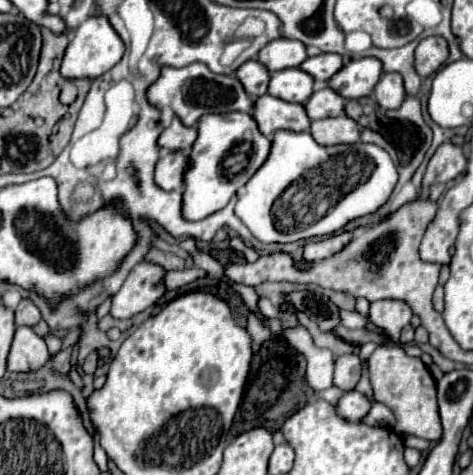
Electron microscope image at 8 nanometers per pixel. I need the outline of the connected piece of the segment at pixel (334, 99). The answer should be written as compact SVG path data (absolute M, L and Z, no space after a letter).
M325 87L325 89L315 91L311 95L311 99L305 103L305 109L307 109L307 115L311 119L325 119L325 117L343 115L345 113L345 103L347 103L347 99L343 99L331 87Z

